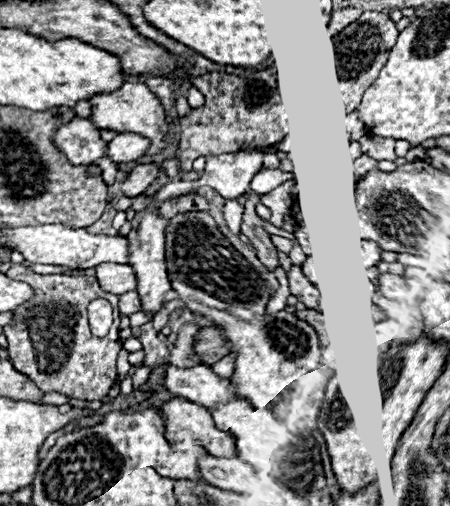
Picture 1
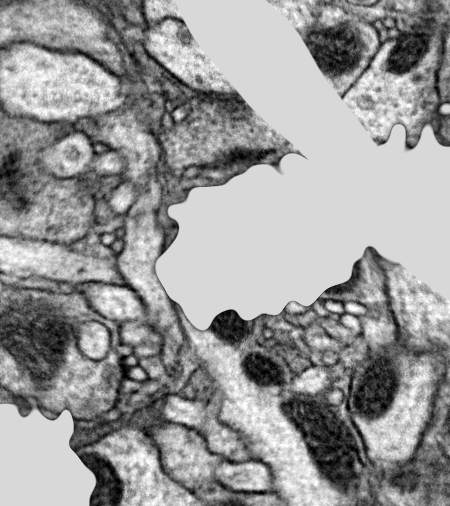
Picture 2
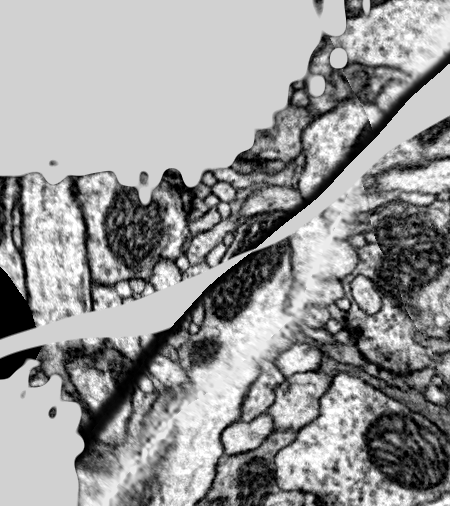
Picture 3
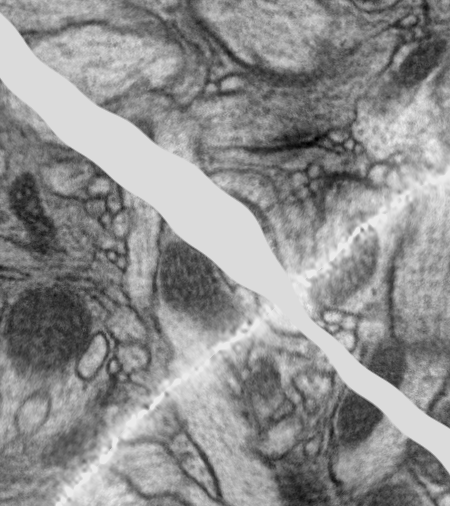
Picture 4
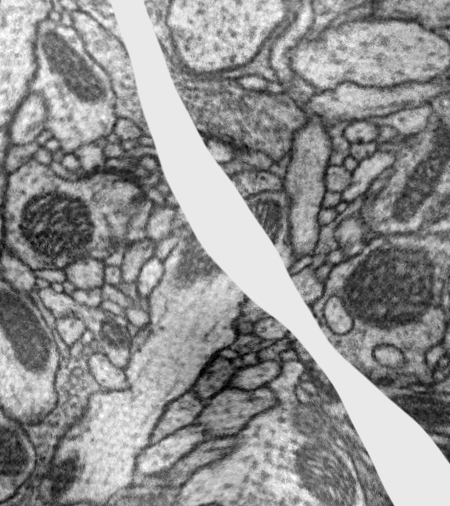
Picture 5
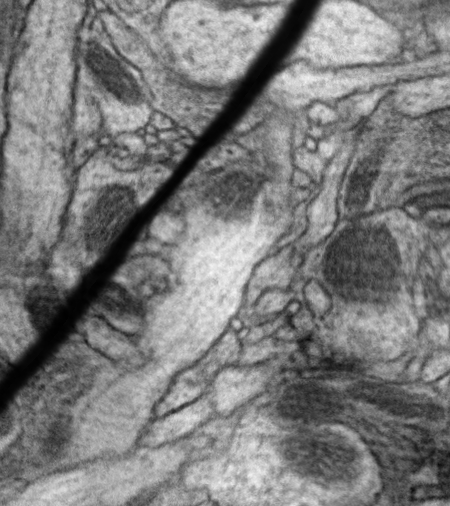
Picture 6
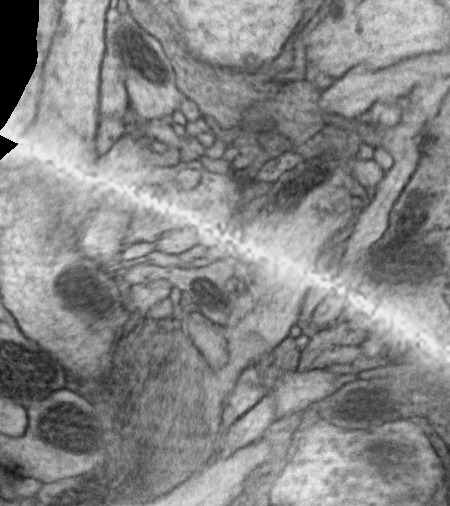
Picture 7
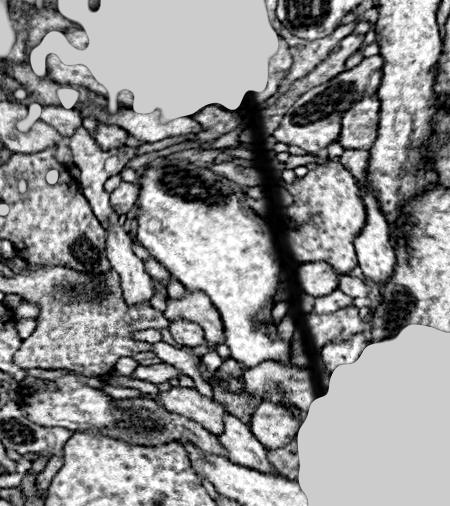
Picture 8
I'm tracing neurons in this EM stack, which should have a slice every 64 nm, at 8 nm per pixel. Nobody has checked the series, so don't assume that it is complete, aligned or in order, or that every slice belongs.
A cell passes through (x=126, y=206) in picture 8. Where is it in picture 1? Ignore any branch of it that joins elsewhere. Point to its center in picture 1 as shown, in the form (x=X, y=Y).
(x=138, y=180)

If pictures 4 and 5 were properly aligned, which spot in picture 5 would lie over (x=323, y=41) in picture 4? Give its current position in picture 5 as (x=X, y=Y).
(x=179, y=31)

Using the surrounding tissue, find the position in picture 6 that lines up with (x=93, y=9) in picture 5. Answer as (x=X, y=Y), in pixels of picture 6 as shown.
(x=122, y=9)

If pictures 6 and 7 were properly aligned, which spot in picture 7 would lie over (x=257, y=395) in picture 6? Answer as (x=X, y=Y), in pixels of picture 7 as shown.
(x=317, y=400)

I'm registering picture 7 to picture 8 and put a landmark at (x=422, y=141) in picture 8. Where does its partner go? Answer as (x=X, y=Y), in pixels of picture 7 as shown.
(x=56, y=100)

